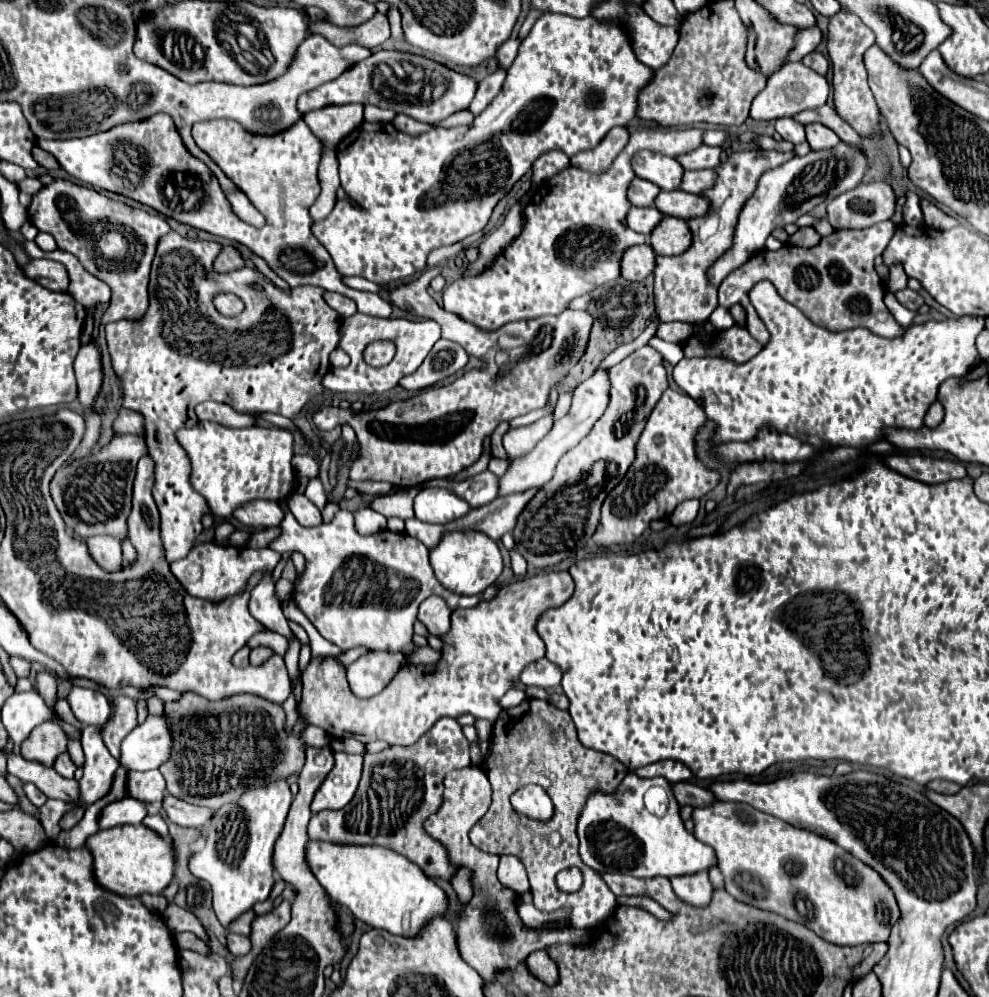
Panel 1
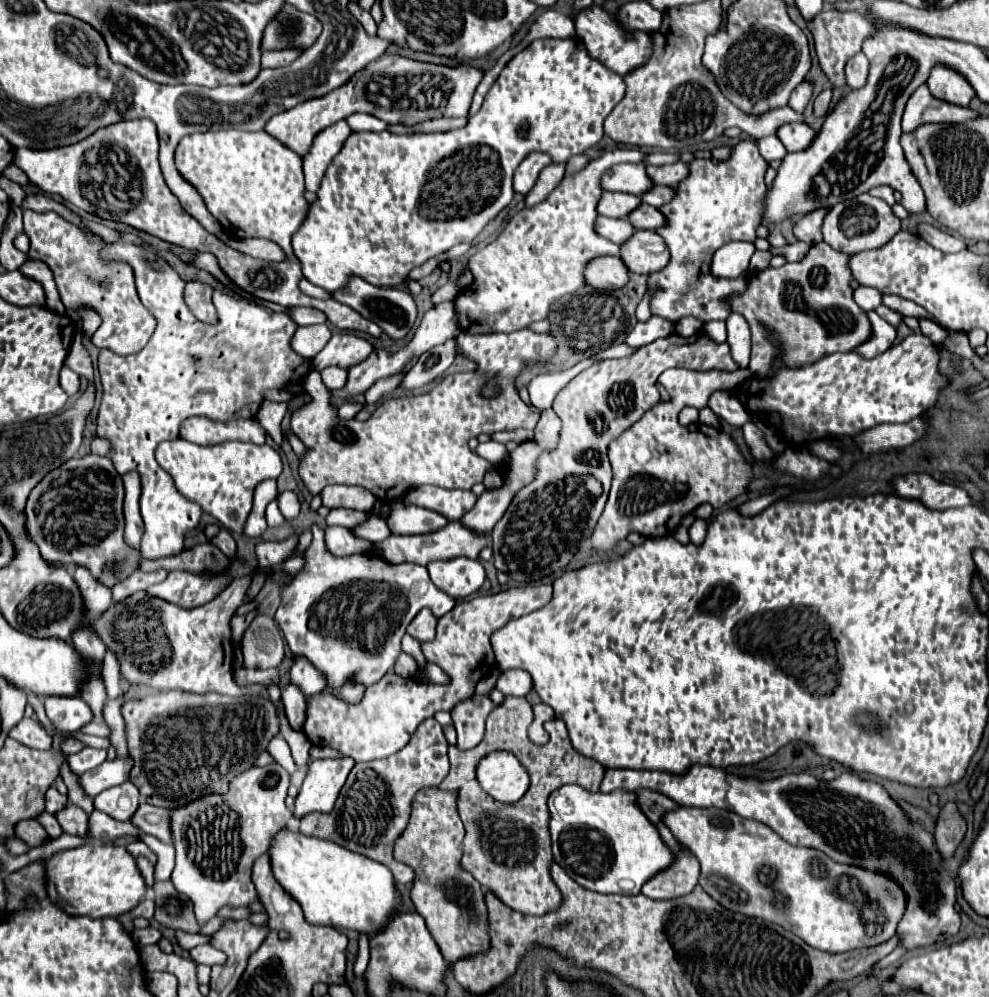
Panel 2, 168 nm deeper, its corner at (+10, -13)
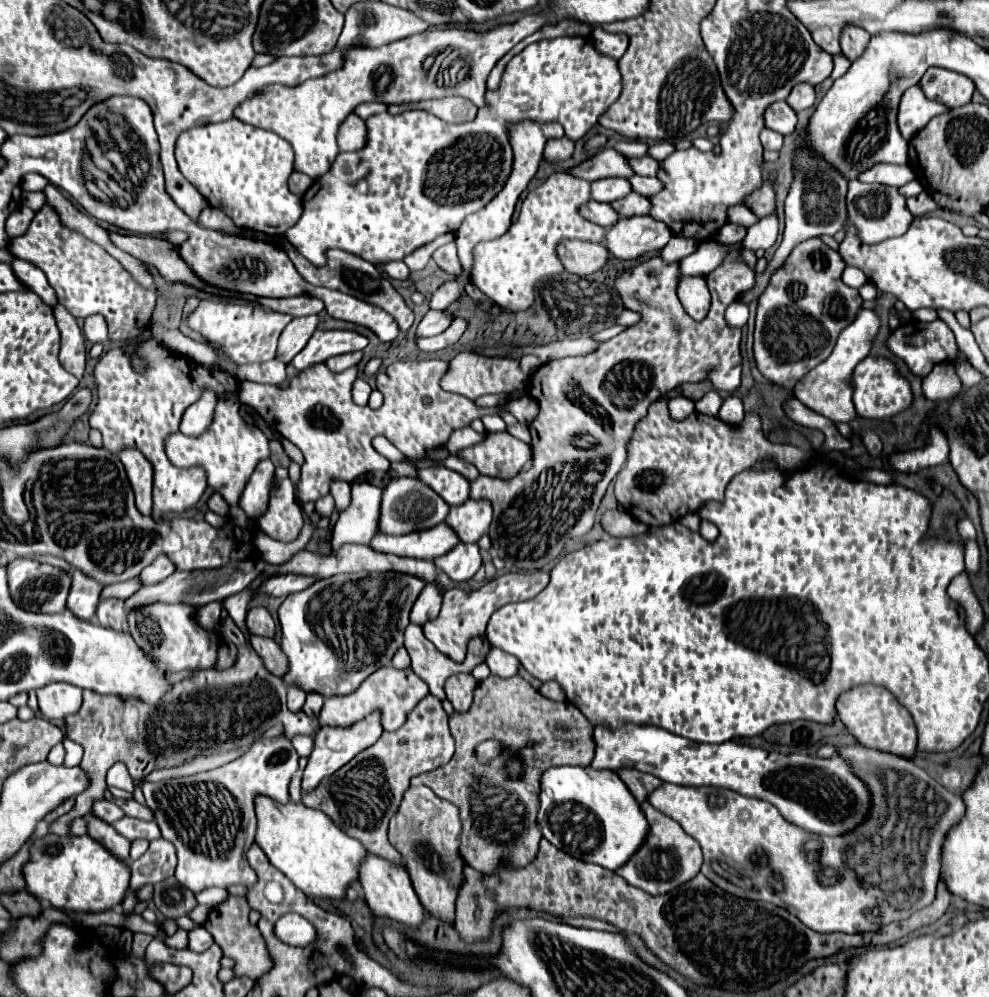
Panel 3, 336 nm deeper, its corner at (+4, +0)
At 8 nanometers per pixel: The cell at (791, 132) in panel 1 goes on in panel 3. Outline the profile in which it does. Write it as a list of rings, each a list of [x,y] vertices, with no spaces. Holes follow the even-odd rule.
[[[764,128],[762,130],[760,140],[762,140],[762,146],[766,150],[780,150],[782,144],[784,144],[784,136],[778,134],[778,132],[774,132],[774,130],[770,130],[770,128]]]

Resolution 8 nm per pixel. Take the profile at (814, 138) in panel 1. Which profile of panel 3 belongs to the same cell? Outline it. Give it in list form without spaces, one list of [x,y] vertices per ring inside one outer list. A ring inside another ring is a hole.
[[[774,102],[766,112],[764,112],[764,120],[766,120],[766,126],[788,136],[796,130],[796,124],[798,124],[798,116],[796,112],[786,104],[786,102]]]

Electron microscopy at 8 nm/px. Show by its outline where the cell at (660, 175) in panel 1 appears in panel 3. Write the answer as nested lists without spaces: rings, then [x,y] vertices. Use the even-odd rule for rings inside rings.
[[[614,148],[600,150],[598,154],[588,158],[580,166],[572,168],[570,172],[574,176],[580,176],[580,178],[590,180],[590,182],[602,180],[602,178],[612,178],[612,176],[618,176],[618,178],[634,176],[628,158],[624,154],[620,154],[618,150],[614,150]]]

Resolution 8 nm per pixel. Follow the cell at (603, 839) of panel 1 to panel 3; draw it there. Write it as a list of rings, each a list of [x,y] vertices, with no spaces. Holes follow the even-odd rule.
[[[558,766],[544,772],[538,824],[544,838],[562,852],[612,872],[634,856],[648,832],[640,802],[634,800],[620,776],[614,770],[594,770],[590,766]]]

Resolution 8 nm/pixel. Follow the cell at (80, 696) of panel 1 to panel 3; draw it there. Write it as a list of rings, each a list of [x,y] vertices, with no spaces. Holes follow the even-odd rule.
[[[50,684],[44,688],[36,690],[38,694],[38,704],[40,712],[44,718],[54,720],[54,718],[66,718],[82,706],[82,688],[72,686],[72,684]]]

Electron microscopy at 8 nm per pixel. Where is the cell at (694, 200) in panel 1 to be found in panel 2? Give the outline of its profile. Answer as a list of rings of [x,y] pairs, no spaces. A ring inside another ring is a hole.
[[[642,203],[628,215],[628,221],[636,229],[658,229],[660,225],[664,225],[664,215],[656,207]]]

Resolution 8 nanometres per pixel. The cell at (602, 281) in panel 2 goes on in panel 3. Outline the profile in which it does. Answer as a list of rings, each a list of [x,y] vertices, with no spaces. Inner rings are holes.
[[[582,240],[560,242],[558,256],[564,268],[578,276],[590,276],[598,272],[610,260],[610,252],[604,244],[582,242]]]

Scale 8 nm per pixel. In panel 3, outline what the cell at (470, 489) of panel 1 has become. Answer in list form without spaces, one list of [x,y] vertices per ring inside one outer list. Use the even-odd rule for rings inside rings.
[[[424,468],[418,472],[418,480],[426,482],[436,494],[440,494],[450,506],[458,506],[470,498],[470,482],[448,468]]]

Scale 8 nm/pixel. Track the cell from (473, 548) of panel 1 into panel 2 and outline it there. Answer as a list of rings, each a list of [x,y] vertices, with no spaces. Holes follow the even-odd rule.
[[[458,557],[452,561],[434,561],[432,565],[428,565],[428,571],[432,583],[454,599],[464,599],[476,593],[486,579],[480,561],[466,557]]]

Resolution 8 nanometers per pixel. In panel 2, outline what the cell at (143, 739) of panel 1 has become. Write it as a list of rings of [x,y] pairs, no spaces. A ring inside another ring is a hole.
[[[114,759],[114,761],[104,761],[96,769],[90,769],[78,777],[78,785],[88,797],[96,797],[108,787],[120,785],[128,779],[132,769],[132,759]]]

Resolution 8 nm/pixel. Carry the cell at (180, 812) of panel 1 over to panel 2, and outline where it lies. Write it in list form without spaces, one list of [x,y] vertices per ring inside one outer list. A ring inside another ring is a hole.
[[[142,803],[130,817],[130,823],[138,827],[144,835],[154,835],[164,843],[172,843],[172,835],[168,833],[168,809]]]

